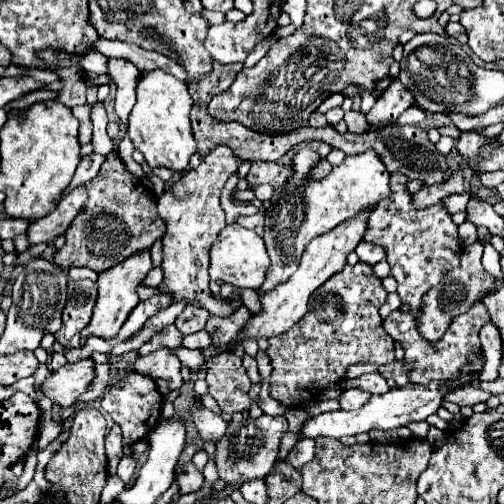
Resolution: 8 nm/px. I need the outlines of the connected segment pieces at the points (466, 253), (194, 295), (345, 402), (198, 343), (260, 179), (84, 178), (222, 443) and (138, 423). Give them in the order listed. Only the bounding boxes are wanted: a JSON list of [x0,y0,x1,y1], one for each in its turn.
[[417,242,495,344],[157,146,243,316],[339,390,369,410],[181,330,211,350],[247,146,301,188],[65,154,105,194],[215,412,287,486],[101,372,161,444]]

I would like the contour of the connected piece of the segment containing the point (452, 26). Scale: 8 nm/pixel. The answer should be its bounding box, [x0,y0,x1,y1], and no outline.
[445,22,467,44]

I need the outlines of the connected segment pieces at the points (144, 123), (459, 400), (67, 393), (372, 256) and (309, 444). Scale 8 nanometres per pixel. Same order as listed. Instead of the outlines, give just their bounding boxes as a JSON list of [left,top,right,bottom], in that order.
[[129,70,197,172],[445,386,489,406],[41,358,95,408],[355,242,385,264],[285,438,315,470]]

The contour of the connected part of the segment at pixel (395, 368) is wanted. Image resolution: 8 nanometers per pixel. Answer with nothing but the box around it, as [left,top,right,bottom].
[379,360,409,386]

